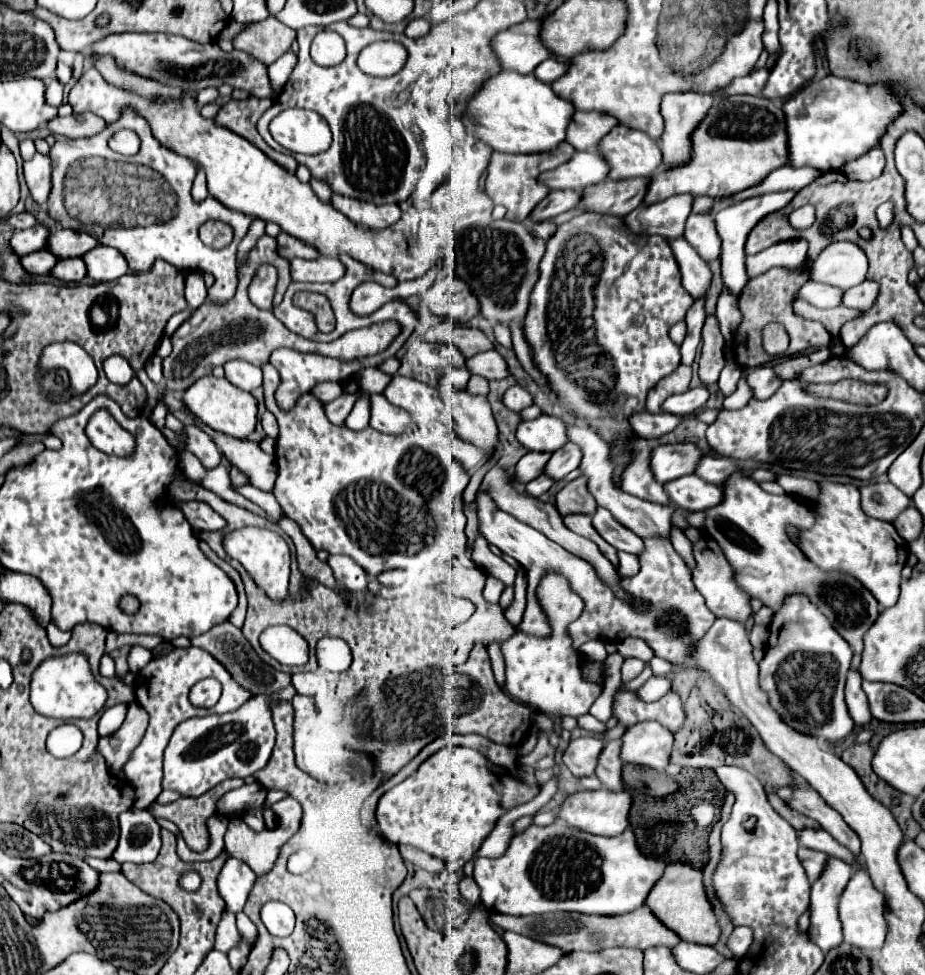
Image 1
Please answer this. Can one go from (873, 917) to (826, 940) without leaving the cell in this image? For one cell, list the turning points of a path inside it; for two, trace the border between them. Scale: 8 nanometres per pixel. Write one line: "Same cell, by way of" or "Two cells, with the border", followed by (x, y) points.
Two cells, with the border (844, 942), (839, 901), (844, 888), (852, 877), (853, 871)

